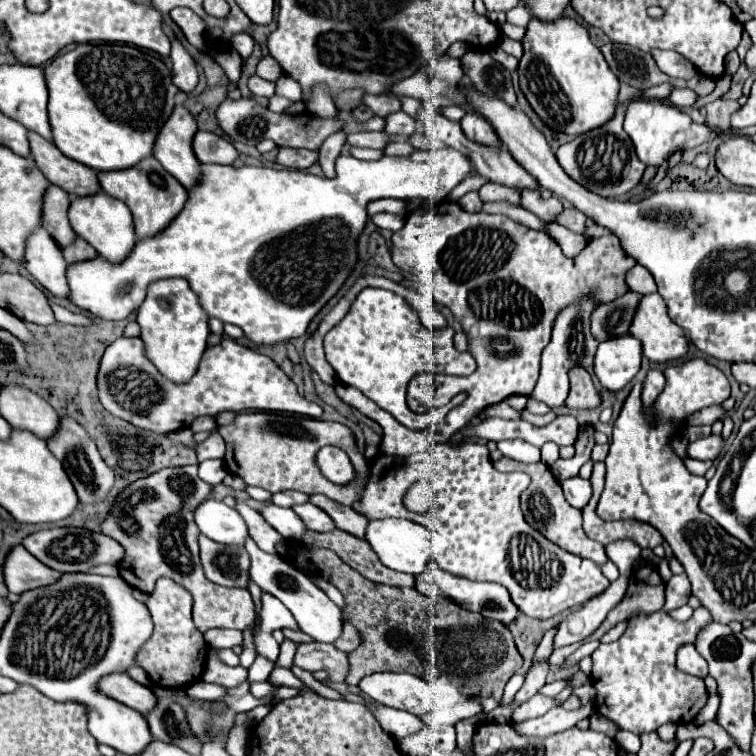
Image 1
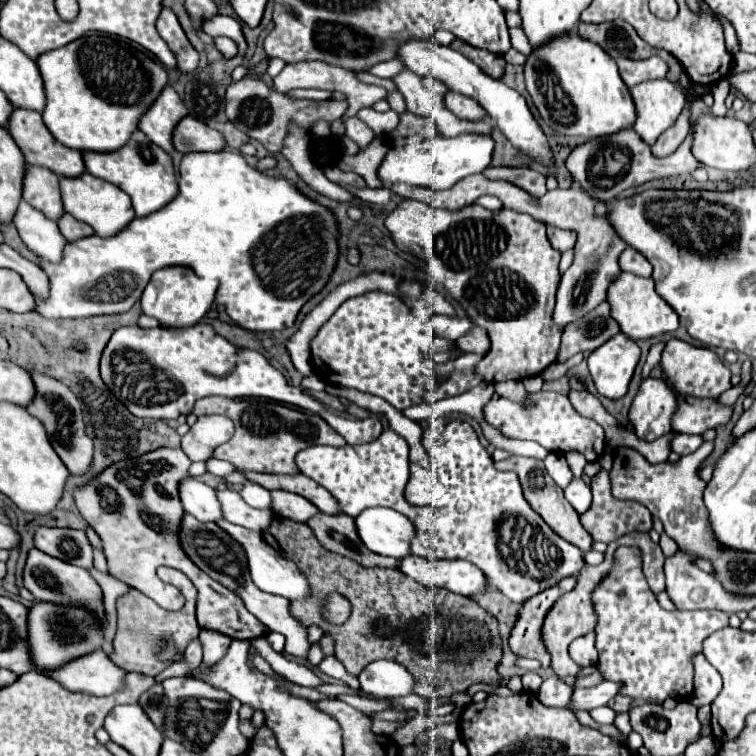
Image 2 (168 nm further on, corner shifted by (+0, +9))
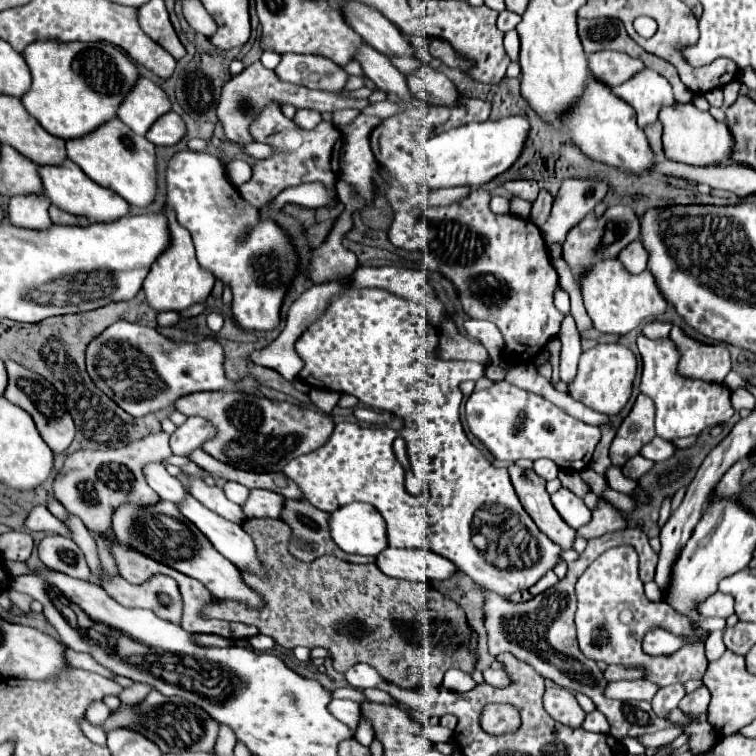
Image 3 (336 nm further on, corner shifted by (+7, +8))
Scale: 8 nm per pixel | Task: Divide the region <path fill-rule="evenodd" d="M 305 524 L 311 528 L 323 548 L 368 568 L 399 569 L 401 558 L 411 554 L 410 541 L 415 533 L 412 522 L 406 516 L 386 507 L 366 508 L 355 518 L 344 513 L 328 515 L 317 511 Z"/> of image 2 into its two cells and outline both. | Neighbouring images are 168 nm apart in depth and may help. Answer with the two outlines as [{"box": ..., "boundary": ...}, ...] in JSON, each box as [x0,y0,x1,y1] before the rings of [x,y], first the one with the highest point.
[{"box":[354,507,415,558],"boundary":[[[386,507],[362,510],[354,518],[356,533],[370,552],[396,558],[411,554],[410,541],[415,533],[406,516]]]},{"box":[305,511,399,569],"boundary":[[[317,511],[305,524],[311,528],[318,543],[330,552],[341,554],[341,556],[350,558],[368,568],[399,569],[398,559],[376,555],[364,547],[364,543],[361,543],[356,533],[354,518],[344,513],[328,515]]]}]

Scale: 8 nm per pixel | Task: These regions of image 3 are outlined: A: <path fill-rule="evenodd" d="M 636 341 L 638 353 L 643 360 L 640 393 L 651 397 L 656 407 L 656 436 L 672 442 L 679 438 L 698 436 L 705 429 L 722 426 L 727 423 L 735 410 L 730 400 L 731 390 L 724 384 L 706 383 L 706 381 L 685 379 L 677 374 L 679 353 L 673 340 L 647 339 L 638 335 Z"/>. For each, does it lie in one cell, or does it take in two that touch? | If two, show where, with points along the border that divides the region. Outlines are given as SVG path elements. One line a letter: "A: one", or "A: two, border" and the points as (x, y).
A: one

